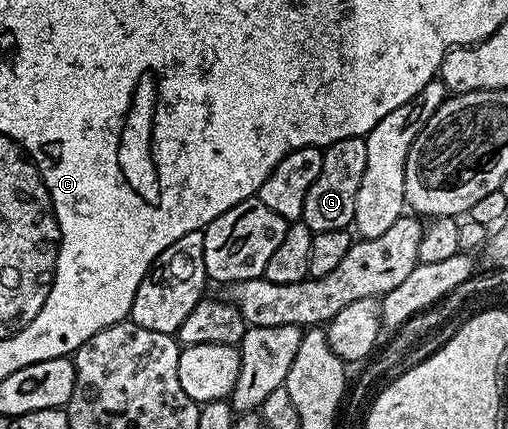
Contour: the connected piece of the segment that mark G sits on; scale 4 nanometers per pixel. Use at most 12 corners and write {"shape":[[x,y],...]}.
{"shape":[[362,136],[322,150],[300,222],[343,231],[367,169]]}

